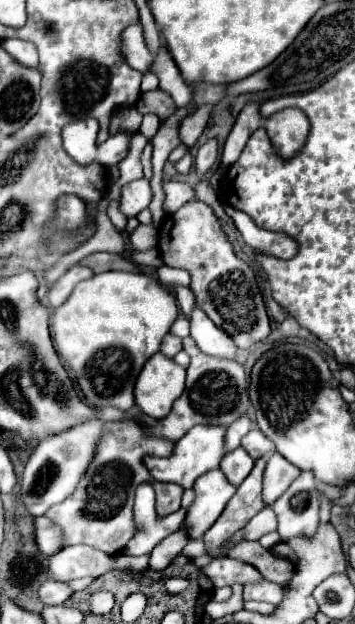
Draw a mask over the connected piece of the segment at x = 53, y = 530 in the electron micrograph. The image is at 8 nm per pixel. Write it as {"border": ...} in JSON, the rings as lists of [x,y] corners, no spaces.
{"border":[[[34,517],[34,535],[36,535],[36,545],[42,555],[52,555],[62,547],[60,527],[48,521],[46,517]]]}

